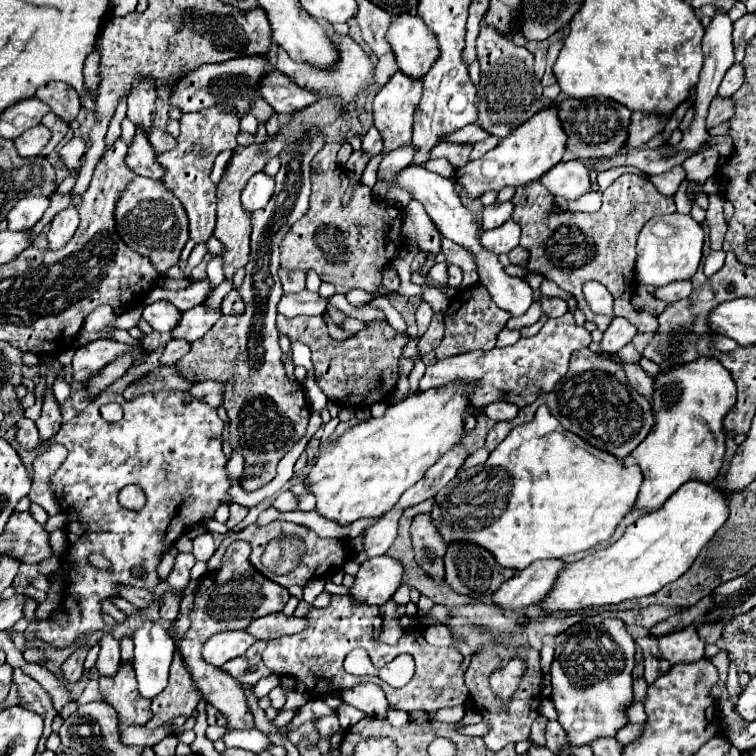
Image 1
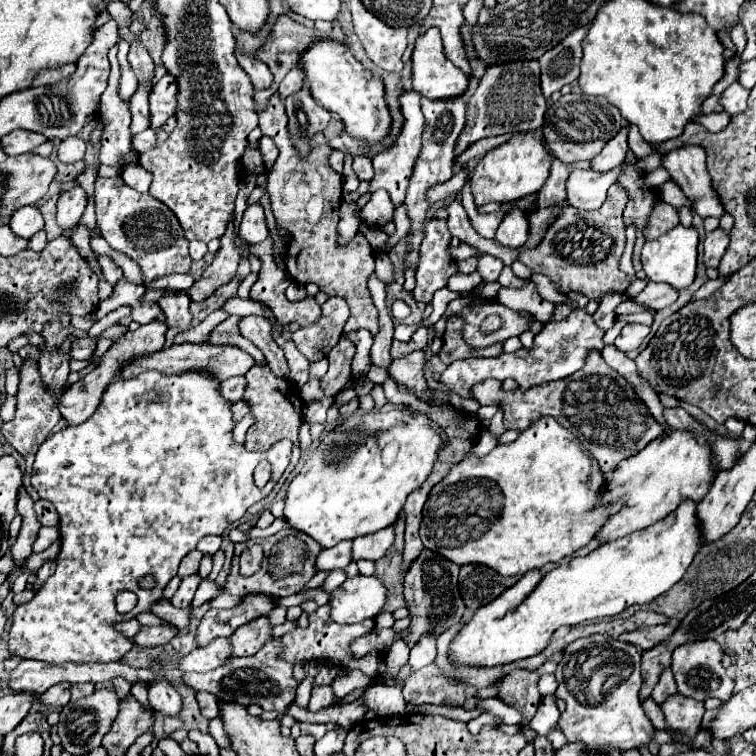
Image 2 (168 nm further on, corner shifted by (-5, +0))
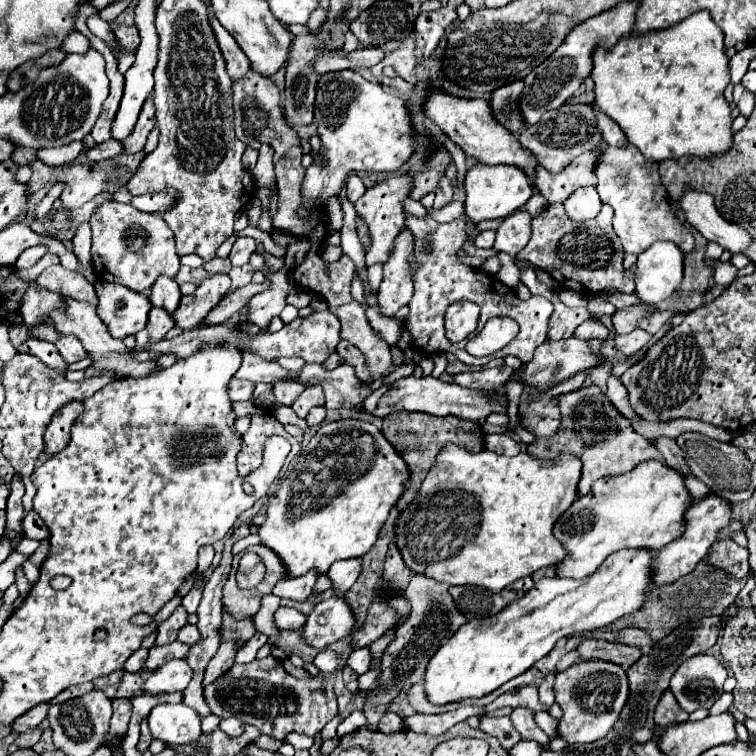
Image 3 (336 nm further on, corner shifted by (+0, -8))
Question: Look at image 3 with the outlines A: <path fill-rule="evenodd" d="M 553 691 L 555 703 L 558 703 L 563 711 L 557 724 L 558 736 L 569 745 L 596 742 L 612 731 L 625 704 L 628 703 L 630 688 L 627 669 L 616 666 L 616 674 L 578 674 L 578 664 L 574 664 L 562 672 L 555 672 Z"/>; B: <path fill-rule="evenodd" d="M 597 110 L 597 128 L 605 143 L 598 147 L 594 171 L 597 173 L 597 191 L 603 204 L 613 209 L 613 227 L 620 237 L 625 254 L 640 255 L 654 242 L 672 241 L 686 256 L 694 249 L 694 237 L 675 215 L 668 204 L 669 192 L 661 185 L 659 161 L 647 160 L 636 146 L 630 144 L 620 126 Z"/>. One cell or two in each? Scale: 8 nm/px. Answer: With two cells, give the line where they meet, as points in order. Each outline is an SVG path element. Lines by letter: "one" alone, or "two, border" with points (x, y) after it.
A: one
B: two, border (605, 143), (615, 144), (618, 147), (628, 144)

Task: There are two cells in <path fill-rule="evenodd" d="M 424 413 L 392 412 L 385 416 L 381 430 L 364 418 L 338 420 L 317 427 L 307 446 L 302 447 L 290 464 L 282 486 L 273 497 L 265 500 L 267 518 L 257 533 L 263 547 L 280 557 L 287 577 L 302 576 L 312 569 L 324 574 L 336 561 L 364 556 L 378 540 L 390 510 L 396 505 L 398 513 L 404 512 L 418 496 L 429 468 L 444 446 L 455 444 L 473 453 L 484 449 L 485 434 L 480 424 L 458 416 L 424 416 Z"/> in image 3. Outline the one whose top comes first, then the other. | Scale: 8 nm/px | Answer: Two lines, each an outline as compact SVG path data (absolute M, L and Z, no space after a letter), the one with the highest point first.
M396 411L391 415L385 416L382 434L391 442L392 446L398 450L398 453L404 457L411 472L411 480L408 481L406 489L396 508L398 513L404 512L405 507L415 500L418 496L418 490L429 472L429 468L436 462L436 457L444 446L455 444L470 452L477 453L484 449L485 434L482 426L476 422L458 418L458 416L449 415L449 417L424 416L425 412L416 411Z
M364 418L323 423L313 435L290 464L282 486L273 497L265 500L267 518L257 533L263 547L270 548L280 557L287 577L302 576L312 569L324 574L336 561L364 556L378 540L390 510L411 480L404 457L381 430Z

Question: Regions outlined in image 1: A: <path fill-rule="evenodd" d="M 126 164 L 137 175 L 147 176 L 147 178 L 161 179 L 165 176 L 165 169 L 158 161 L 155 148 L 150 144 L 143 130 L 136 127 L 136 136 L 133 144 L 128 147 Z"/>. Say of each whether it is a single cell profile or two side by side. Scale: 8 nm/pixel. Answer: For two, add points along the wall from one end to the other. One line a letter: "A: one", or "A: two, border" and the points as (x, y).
A: one

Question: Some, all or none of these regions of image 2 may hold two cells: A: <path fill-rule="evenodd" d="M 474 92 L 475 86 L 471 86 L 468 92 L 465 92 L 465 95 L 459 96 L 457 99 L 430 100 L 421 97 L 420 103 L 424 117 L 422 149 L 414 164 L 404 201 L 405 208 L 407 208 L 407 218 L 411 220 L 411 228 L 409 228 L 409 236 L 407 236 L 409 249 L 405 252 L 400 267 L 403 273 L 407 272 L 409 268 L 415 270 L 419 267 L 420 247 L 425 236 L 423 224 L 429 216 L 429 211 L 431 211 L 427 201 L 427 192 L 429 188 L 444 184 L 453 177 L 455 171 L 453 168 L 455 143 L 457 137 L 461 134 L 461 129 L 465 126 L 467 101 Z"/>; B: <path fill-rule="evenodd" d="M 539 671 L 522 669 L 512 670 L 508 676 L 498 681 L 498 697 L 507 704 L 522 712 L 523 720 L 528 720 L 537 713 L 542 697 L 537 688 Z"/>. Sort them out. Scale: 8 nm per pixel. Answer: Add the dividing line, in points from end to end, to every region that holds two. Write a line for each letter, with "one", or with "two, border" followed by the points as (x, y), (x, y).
A: one
B: one

